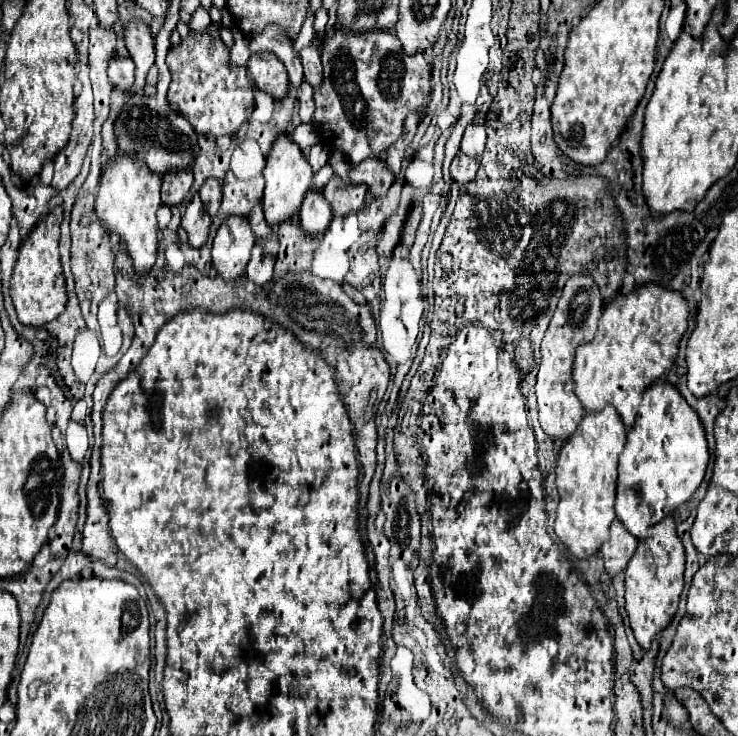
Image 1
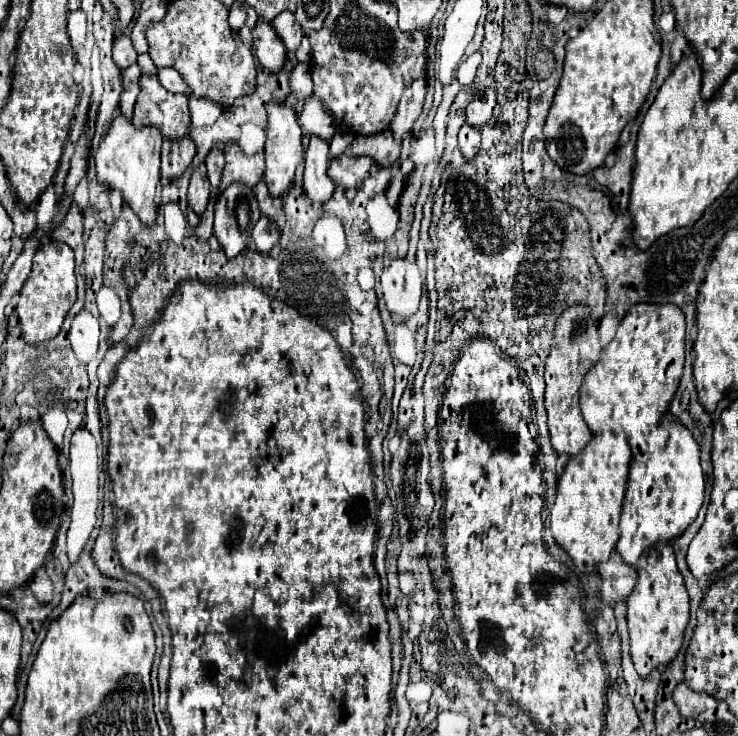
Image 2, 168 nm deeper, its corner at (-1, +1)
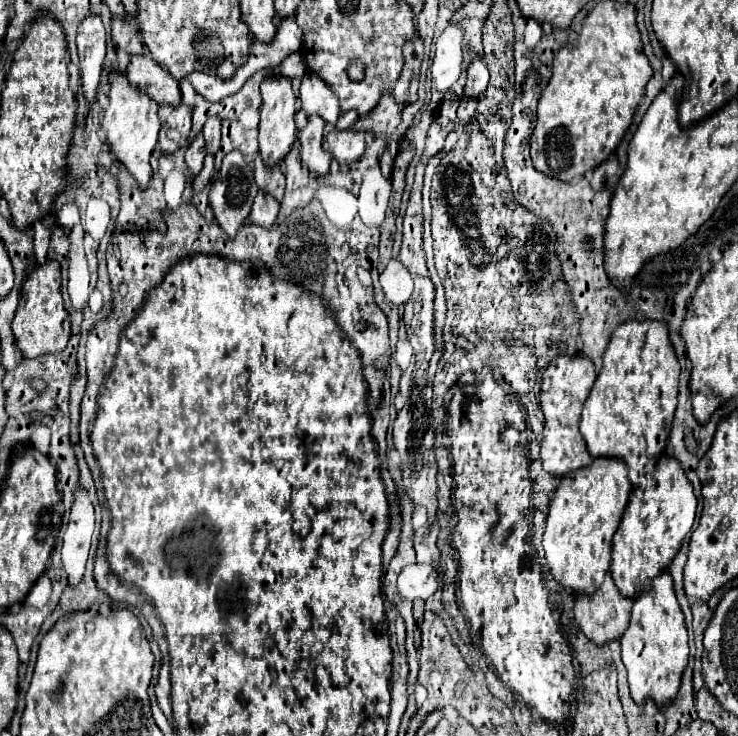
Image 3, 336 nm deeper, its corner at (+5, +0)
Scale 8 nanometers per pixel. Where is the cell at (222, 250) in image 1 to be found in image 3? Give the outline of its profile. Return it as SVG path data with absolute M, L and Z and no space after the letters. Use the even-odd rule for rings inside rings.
M235 149L235 151L227 153L223 157L221 169L217 171L217 177L211 183L209 201L211 201L211 207L213 207L217 223L221 225L221 229L229 237L233 237L237 233L237 229L245 223L245 219L247 219L247 215L251 211L255 195L257 195L257 183L255 183L255 177L253 177L253 167L243 159L241 151Z

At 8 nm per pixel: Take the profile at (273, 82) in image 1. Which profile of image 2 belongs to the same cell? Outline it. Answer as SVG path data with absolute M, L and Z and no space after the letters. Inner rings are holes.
M259 20L257 26L253 28L253 46L255 46L255 58L263 70L273 74L281 72L287 60L287 52L269 22L263 24Z

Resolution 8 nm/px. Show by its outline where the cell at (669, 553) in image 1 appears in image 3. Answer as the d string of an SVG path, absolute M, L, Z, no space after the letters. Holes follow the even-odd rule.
M663 571L661 577L655 577L651 589L635 599L631 623L621 637L621 657L629 673L633 701L639 701L643 705L647 699L651 699L657 707L673 703L681 687L681 675L687 667L689 643L685 617L677 603L673 581L667 571Z

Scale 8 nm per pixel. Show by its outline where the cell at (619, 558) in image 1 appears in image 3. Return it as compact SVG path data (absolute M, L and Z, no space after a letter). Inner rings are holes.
M607 573L603 585L591 595L577 595L575 621L581 631L595 645L607 645L613 639L621 639L629 625L633 601L621 597L611 575Z

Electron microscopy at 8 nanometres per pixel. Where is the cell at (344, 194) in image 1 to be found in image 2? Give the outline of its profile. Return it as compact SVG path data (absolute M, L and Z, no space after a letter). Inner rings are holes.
M345 152L339 158L331 160L327 174L337 186L343 186L343 190L349 192L349 190L357 190L363 184L363 180L371 174L371 164L373 164L371 158L365 156L355 158L349 152Z

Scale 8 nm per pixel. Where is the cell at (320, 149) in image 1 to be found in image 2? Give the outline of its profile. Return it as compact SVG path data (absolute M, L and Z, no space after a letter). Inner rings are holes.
M311 136L311 142L305 150L305 172L303 172L303 190L313 204L325 204L335 192L335 184L327 176L329 168L329 144Z

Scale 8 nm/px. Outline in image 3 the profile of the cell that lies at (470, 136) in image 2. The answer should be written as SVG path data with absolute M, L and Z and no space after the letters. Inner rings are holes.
M467 95L461 97L459 109L457 109L457 115L459 115L461 123L467 123L471 119L471 115L475 113L475 107L477 107L477 99L475 97L467 97Z

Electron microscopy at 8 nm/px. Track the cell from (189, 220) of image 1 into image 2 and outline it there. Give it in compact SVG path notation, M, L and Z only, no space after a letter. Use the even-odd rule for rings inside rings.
M203 164L193 170L193 176L191 176L191 184L189 184L189 194L187 194L187 202L189 202L189 208L197 214L197 216L203 216L203 212L207 210L207 204L209 204L209 180L207 180L207 172L203 168Z

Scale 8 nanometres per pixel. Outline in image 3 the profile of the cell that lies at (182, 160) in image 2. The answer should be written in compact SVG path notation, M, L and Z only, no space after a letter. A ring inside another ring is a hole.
M181 101L181 105L161 105L159 107L161 131L159 145L163 153L173 153L183 147L191 131L191 107Z

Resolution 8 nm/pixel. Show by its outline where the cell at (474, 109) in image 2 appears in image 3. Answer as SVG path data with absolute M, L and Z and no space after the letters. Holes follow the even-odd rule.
M475 57L467 67L467 83L465 83L465 95L469 97L481 97L481 93L487 89L489 71L481 57Z

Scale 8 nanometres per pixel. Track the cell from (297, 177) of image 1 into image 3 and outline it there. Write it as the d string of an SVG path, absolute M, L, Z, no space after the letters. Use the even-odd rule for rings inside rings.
M281 75L265 77L265 81L261 83L261 95L263 95L263 107L260 110L259 151L265 163L275 165L289 153L296 139L297 129L293 117L296 114L297 98L293 95L291 81Z

